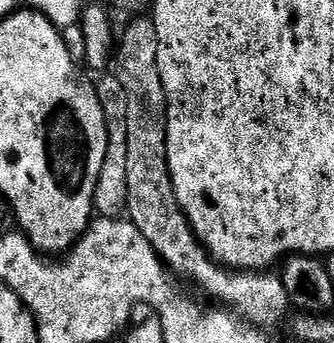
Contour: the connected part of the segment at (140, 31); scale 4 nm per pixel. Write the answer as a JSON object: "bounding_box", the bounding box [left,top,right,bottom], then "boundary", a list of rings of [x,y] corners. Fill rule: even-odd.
{"bounding_box":[114,16,290,327],"boundary":[[[136,16],[132,20],[124,35],[121,38],[119,35],[114,50],[114,73],[118,80],[122,80],[122,89],[128,101],[127,217],[136,225],[138,232],[146,236],[160,261],[177,279],[185,278],[201,286],[210,297],[220,301],[217,303],[223,304],[253,327],[276,326],[290,314],[281,275],[276,272],[230,270],[227,266],[221,266],[196,239],[192,225],[174,196],[174,184],[168,171],[168,105],[162,88],[162,76],[158,72],[158,28],[154,28],[148,16]]]}

